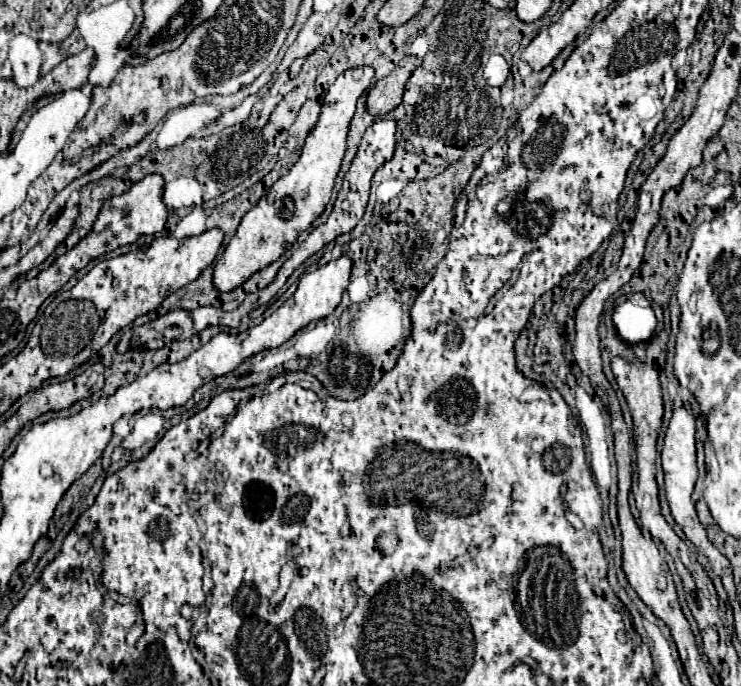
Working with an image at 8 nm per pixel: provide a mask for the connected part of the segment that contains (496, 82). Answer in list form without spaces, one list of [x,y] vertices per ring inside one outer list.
[[[500,54],[492,55],[483,69],[483,77],[491,87],[501,87],[510,73],[510,65]]]

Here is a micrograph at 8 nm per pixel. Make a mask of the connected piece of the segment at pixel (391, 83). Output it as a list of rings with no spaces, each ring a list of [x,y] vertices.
[[[403,57],[399,61],[399,65],[391,71],[391,75],[377,81],[375,87],[367,95],[367,113],[373,117],[381,117],[381,115],[387,115],[389,111],[393,111],[401,103],[405,83],[409,81],[411,73],[419,65],[421,65],[421,59]]]

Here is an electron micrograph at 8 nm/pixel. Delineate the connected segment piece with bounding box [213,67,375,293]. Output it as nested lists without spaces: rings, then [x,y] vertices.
[[[353,67],[341,73],[329,87],[323,97],[319,121],[305,137],[305,145],[297,163],[261,197],[257,205],[253,205],[245,213],[237,233],[223,251],[223,257],[217,261],[213,271],[213,285],[217,287],[217,291],[233,291],[233,287],[245,283],[245,279],[249,279],[253,273],[277,261],[295,243],[299,233],[309,229],[311,223],[325,211],[347,147],[345,139],[349,131],[349,121],[355,113],[357,99],[371,85],[373,75],[373,67]]]

